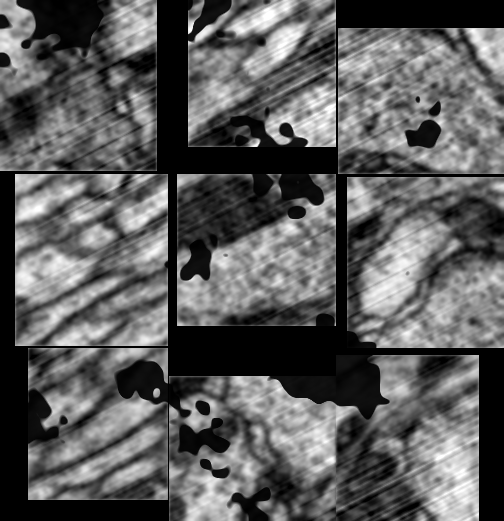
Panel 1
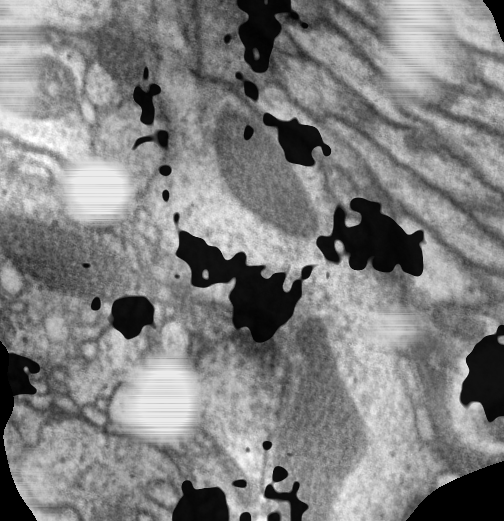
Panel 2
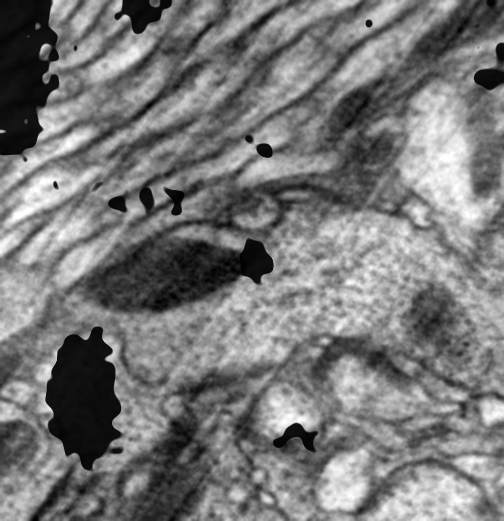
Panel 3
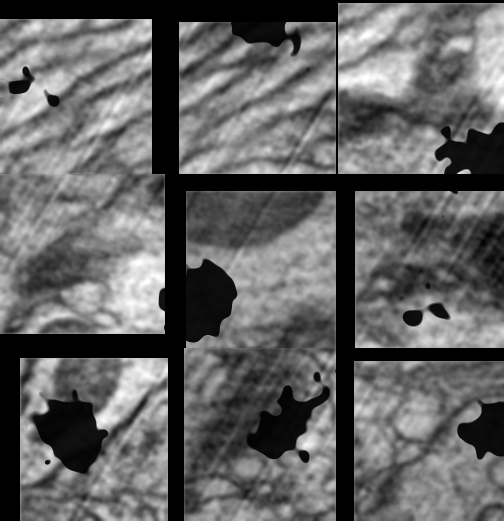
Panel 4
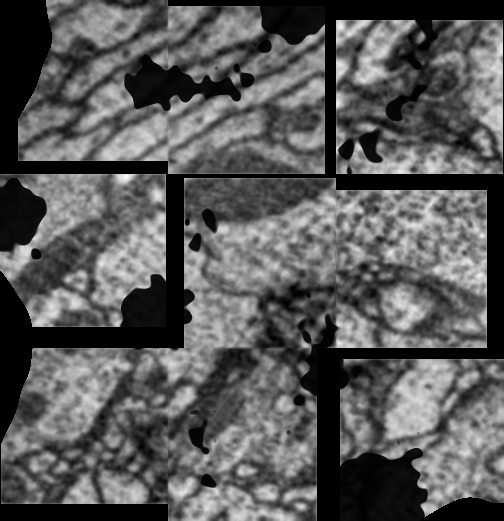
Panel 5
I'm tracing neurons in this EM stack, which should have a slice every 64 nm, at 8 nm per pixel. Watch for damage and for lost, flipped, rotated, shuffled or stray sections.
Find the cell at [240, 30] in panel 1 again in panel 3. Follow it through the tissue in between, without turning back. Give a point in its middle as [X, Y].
[65, 229]

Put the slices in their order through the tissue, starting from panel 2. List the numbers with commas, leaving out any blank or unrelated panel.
2, 4, 3, 5, 1

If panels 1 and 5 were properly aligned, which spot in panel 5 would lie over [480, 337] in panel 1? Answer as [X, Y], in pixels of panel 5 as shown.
[501, 469]

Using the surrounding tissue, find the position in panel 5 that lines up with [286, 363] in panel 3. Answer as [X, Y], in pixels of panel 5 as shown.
[336, 290]

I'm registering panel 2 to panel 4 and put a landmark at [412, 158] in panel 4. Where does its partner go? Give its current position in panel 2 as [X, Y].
[367, 326]

